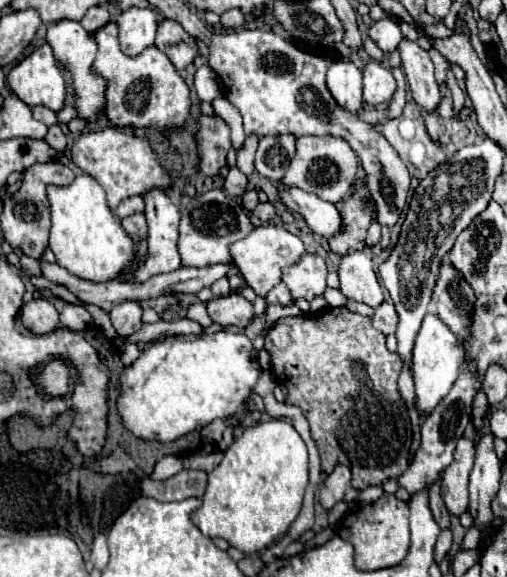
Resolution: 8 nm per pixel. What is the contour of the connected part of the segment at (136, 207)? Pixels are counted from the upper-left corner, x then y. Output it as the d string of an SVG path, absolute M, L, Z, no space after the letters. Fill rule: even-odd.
M131 196L131 198L123 200L123 202L119 204L115 216L117 216L119 220L123 220L123 218L135 214L135 212L143 212L143 198L141 198L141 196Z

